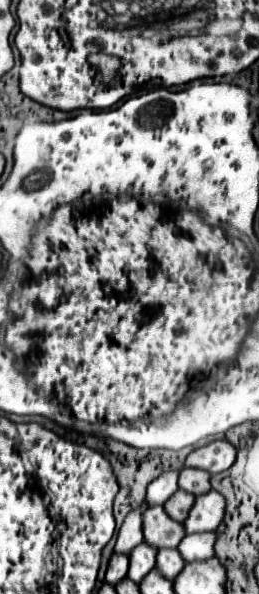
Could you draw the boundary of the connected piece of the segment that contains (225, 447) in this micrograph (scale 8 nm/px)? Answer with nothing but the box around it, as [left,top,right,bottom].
[185,441,235,475]

